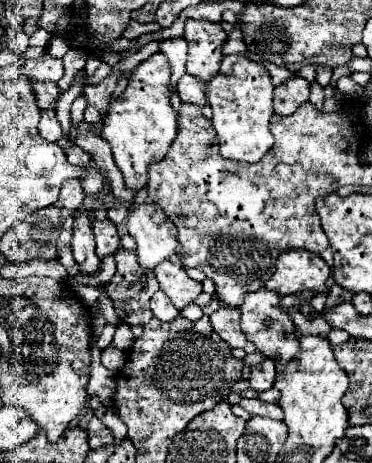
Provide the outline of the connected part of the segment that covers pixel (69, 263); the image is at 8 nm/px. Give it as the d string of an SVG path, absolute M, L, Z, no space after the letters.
M70 216L66 218L66 222L62 224L62 234L58 238L58 260L60 264L66 268L66 272L70 276L76 276L78 270L76 270L76 260L72 256L72 248L70 248L70 242L72 242L72 222L74 222L76 216Z

